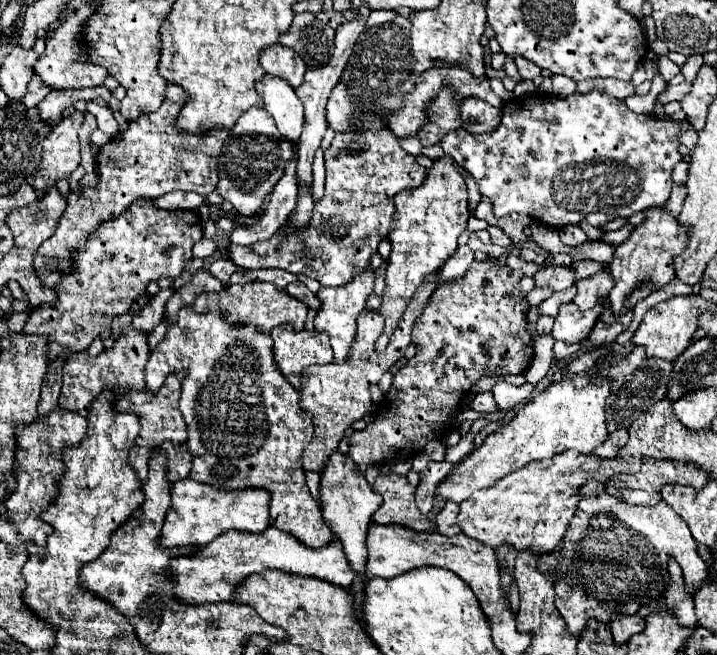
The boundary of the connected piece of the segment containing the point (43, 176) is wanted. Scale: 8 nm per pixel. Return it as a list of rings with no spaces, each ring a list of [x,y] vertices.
[[[74,112],[66,120],[58,122],[52,134],[44,140],[42,162],[34,178],[34,188],[38,192],[46,192],[50,184],[58,178],[68,178],[72,170],[80,164],[80,144],[78,130],[84,122],[84,112]]]

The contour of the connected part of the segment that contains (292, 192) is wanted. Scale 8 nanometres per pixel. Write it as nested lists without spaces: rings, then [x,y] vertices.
[[[296,156],[286,164],[284,176],[274,186],[264,214],[250,226],[236,226],[230,234],[230,242],[250,246],[260,240],[268,240],[284,220],[288,220],[290,212],[296,208],[298,200],[298,176],[296,176]]]

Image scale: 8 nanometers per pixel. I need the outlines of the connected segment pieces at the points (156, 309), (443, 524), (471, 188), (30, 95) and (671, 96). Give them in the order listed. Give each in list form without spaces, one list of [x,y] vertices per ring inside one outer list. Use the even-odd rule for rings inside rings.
[[[166,288],[166,290],[160,290],[156,296],[152,296],[152,300],[134,316],[132,324],[138,330],[150,334],[158,326],[158,322],[164,318],[164,306],[166,306],[166,300],[170,294],[174,294],[174,290]]]
[[[446,502],[446,506],[440,510],[440,514],[436,516],[436,528],[440,534],[444,536],[454,536],[460,530],[460,526],[456,524],[456,516],[458,516],[458,504],[456,502]]]
[[[462,172],[464,180],[466,180],[466,186],[468,186],[468,208],[470,212],[476,210],[478,206],[478,200],[480,200],[480,192],[478,192],[478,184],[474,182],[474,178],[468,174],[468,172]]]
[[[34,74],[32,76],[32,80],[30,80],[30,84],[28,84],[28,92],[26,92],[26,96],[24,96],[24,104],[28,104],[28,106],[36,106],[38,102],[42,102],[48,94],[50,94],[50,86],[46,88],[46,84]]]
[[[682,82],[682,84],[668,84],[668,88],[658,96],[658,102],[662,102],[662,104],[668,104],[668,102],[674,102],[674,100],[682,100],[688,92],[690,92],[690,88],[692,88],[692,84],[690,82]]]

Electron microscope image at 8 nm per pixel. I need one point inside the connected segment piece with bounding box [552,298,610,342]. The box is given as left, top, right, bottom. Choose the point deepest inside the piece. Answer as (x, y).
(572, 325)

